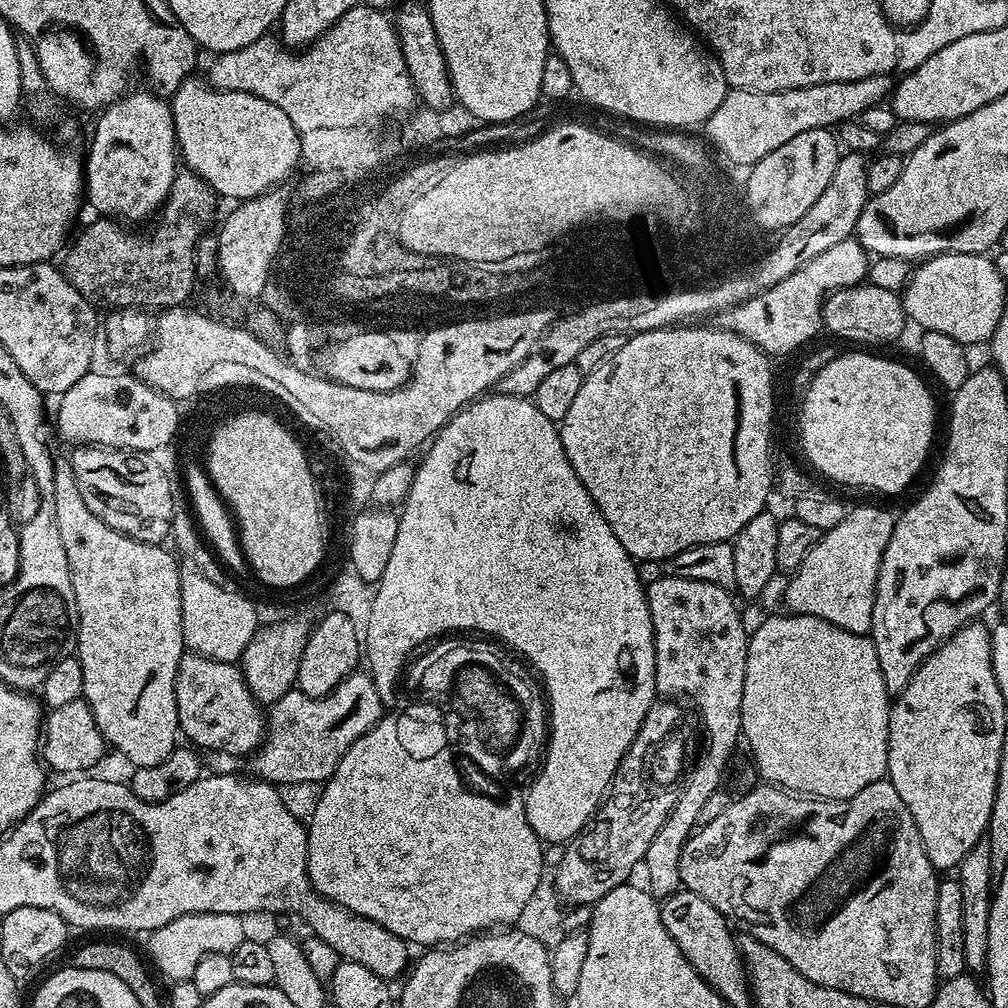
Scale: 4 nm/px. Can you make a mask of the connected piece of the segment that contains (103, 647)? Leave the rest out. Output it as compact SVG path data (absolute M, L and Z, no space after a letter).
M68 458L56 460L54 506L78 610L74 655L82 666L82 699L90 706L94 722L109 749L117 748L132 763L133 769L158 766L158 762L163 762L178 747L176 736L180 732L174 686L178 662L186 651L182 630L181 565L167 547L138 542L106 526L106 522L82 502L82 493L78 491L72 462Z

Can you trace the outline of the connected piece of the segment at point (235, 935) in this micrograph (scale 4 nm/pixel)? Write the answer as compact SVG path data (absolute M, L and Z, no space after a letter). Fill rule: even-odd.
M186 914L182 918L174 918L174 922L166 922L148 937L148 952L152 955L151 963L156 963L155 971L168 979L168 982L190 980L198 962L206 954L230 954L238 950L238 946L246 938L245 921L234 914Z

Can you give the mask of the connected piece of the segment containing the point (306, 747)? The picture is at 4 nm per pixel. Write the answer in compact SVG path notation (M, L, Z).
M364 670L351 672L325 696L307 696L299 688L292 688L267 709L264 740L250 756L251 775L277 786L323 785L342 762L346 750L369 732L385 712L372 677Z

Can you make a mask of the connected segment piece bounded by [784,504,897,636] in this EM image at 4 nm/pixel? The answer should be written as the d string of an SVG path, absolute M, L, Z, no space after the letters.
M876 504L849 507L842 522L821 535L814 549L816 560L805 558L787 577L788 589L784 592L787 611L822 618L859 636L871 633L879 564L894 535L896 519L895 515Z

